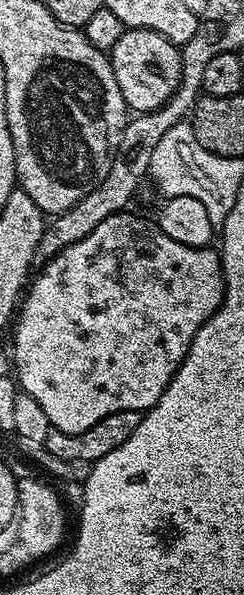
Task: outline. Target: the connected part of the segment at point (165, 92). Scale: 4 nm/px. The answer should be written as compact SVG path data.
M142 28L128 29L123 38L115 42L108 57L115 74L115 82L119 82L119 90L125 99L126 109L137 114L162 108L171 98L171 94L175 94L181 81L180 47L163 38L163 34L158 32Z

